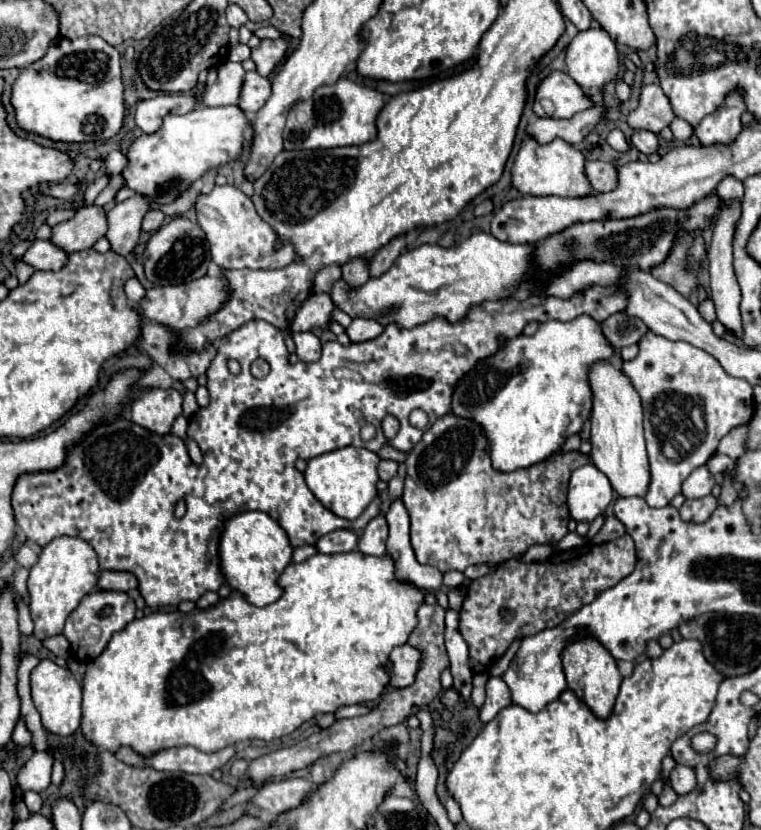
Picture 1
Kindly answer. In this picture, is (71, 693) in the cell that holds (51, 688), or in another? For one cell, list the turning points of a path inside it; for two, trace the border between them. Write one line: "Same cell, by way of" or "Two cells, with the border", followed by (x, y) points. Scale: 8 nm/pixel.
Same cell, by way of (64, 686)

